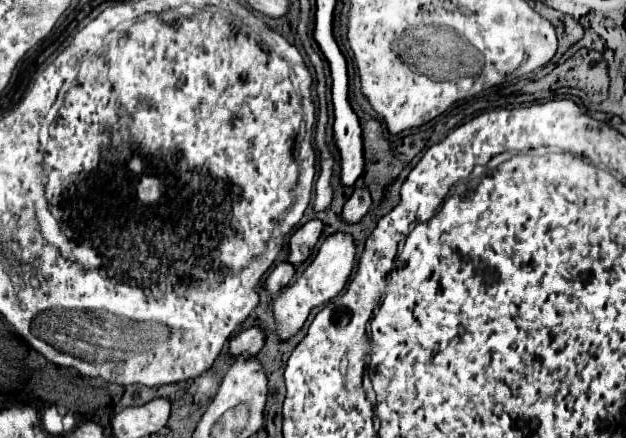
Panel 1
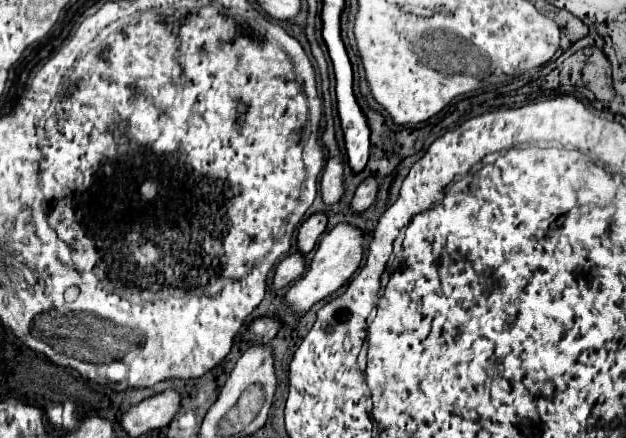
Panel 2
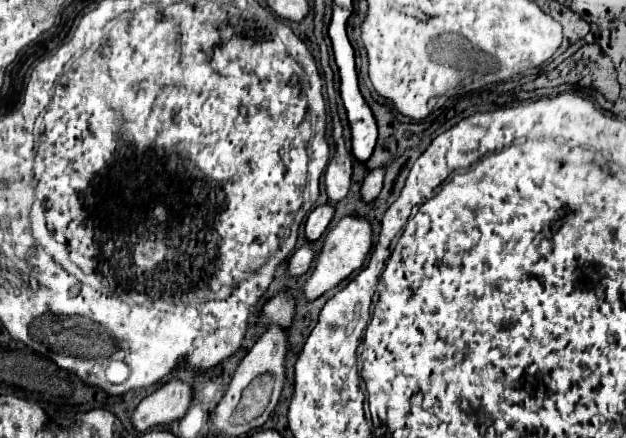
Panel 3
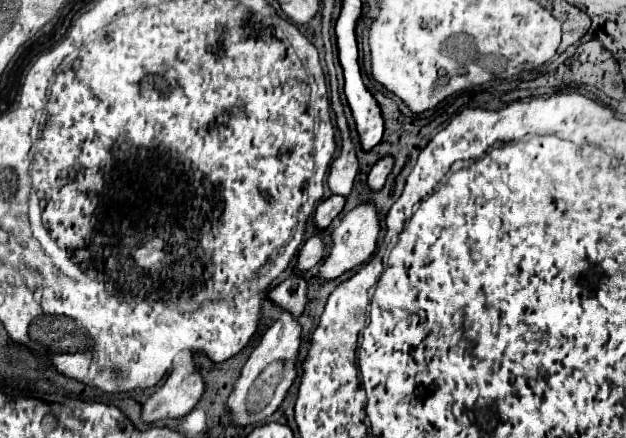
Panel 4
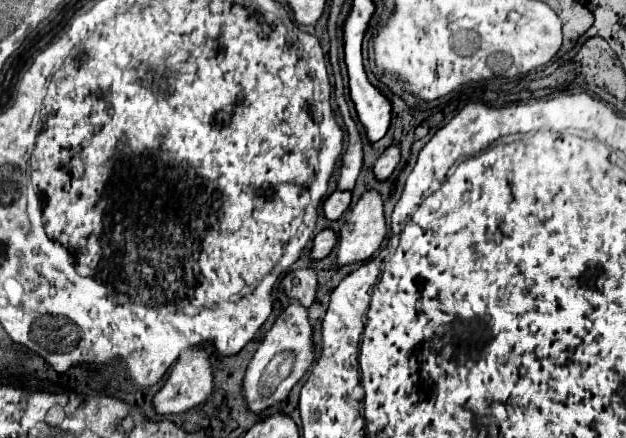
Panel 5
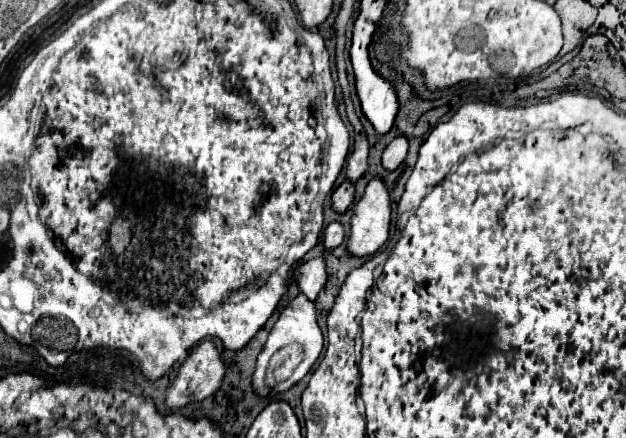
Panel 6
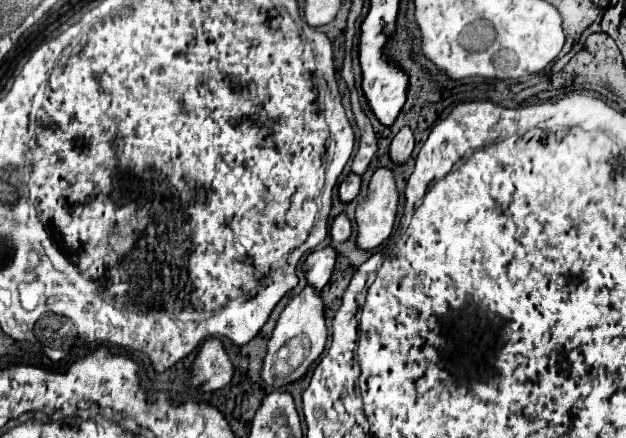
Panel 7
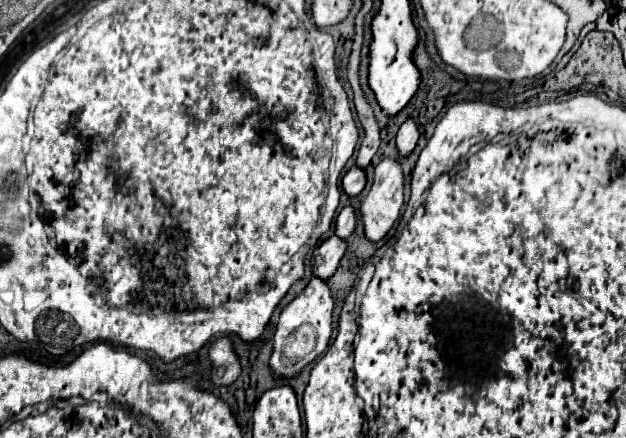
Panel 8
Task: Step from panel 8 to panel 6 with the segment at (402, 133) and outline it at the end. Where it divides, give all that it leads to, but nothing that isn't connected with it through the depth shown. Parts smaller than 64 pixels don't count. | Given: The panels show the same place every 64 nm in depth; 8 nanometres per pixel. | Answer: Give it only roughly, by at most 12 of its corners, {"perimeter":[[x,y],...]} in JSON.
{"perimeter":[[394,138],[382,152],[382,168],[396,170],[406,158],[408,140]]}

